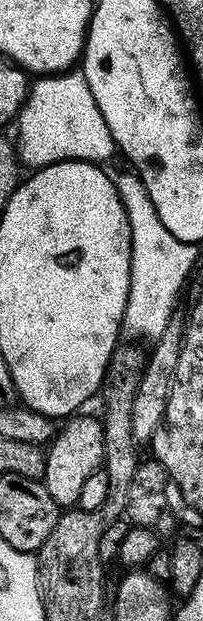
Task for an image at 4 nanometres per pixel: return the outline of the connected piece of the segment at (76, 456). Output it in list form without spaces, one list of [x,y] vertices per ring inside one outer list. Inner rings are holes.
[[[69,417],[59,427],[44,456],[44,477],[42,479],[44,487],[62,508],[72,508],[79,503],[82,496],[82,484],[86,484],[87,478],[94,476],[94,472],[104,465],[103,421],[99,417],[80,417]]]

